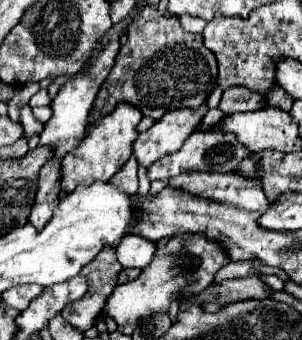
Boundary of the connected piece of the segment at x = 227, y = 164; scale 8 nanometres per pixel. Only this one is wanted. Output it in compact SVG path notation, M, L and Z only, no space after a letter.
M197 130L183 142L183 146L177 152L173 152L171 156L163 156L161 160L149 166L149 180L169 180L185 172L231 172L241 162L241 158L249 154L251 152L237 142L235 134L225 134L221 130L211 132Z

